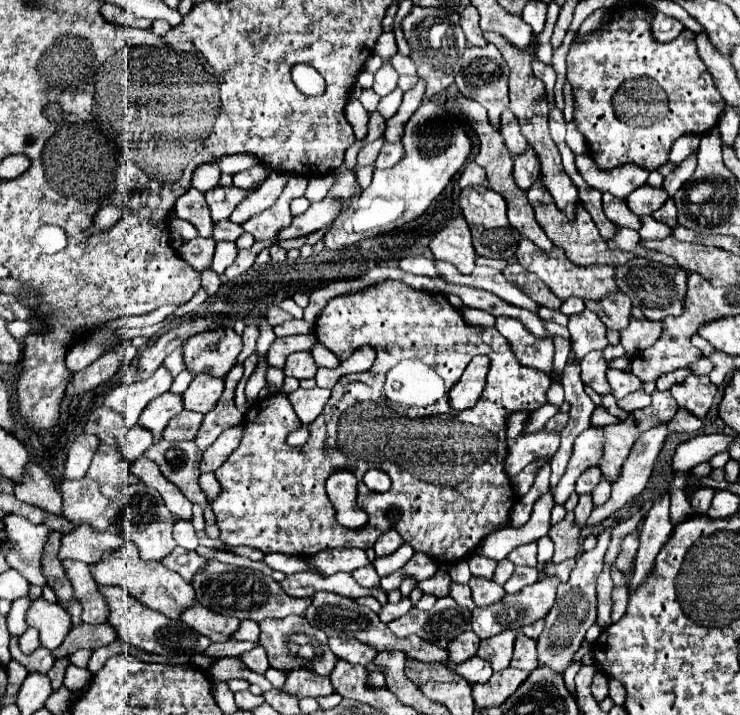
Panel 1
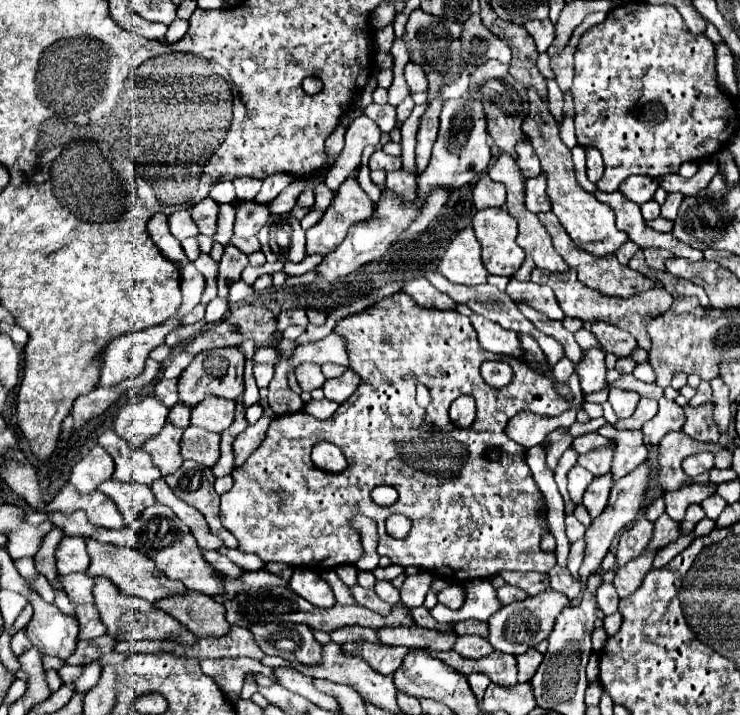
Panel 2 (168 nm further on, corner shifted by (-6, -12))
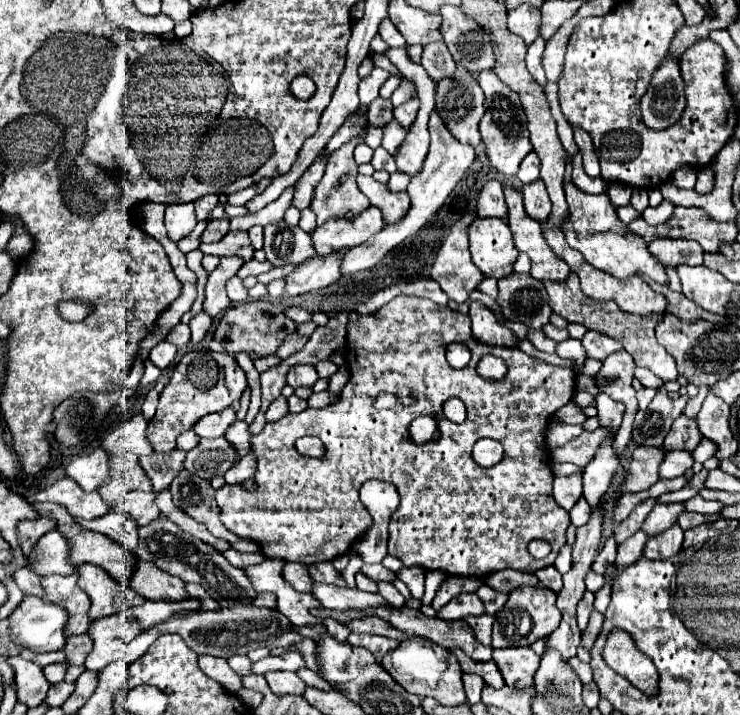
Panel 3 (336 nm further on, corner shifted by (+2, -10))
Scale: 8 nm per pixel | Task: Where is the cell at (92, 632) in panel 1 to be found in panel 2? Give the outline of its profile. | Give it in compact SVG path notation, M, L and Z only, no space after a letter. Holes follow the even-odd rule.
M100 636L100 638L94 638L94 640L78 640L78 646L76 646L76 652L66 660L66 664L80 664L80 666L86 666L94 660L98 660L102 654L108 654L112 652L116 646L116 640L112 636Z

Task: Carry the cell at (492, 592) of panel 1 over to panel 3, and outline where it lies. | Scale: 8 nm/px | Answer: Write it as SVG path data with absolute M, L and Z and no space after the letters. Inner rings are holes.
M460 594L438 610L438 618L462 620L466 616L480 616L482 612L484 612L484 604L476 594Z

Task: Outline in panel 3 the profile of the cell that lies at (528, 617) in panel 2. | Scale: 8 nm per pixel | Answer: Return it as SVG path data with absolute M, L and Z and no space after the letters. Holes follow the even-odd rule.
M518 586L504 608L496 614L494 630L492 630L492 648L510 648L510 646L530 646L540 638L550 636L560 622L560 614L556 608L556 594L548 588L528 588Z

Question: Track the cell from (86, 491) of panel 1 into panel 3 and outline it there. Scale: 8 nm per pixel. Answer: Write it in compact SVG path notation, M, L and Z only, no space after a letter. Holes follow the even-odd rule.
M62 478L54 482L46 490L38 492L32 502L54 502L66 506L66 510L74 518L84 520L94 520L108 512L108 506L98 492L84 492L72 478Z

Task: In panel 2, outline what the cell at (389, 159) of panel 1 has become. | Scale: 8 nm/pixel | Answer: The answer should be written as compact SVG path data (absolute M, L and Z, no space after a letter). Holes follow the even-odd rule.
M404 168L388 172L386 174L386 182L380 188L388 188L396 194L402 194L408 200L414 200L416 194L416 174L414 172L406 172Z

